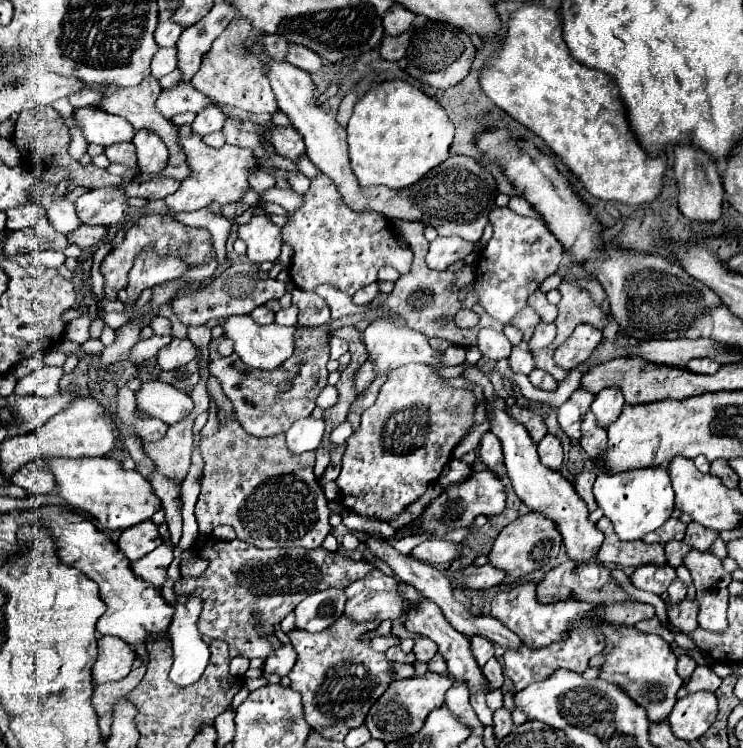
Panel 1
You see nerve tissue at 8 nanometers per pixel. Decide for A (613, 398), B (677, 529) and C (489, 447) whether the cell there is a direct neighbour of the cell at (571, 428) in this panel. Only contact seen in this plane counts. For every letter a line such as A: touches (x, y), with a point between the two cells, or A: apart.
A: touches (592, 402)
B: apart
C: apart

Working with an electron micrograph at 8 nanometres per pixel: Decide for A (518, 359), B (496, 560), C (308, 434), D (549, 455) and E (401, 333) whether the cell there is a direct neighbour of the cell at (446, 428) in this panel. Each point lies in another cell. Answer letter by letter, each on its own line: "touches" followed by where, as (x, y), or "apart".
A: apart
B: apart
C: apart
D: apart
E: touches (415, 362)

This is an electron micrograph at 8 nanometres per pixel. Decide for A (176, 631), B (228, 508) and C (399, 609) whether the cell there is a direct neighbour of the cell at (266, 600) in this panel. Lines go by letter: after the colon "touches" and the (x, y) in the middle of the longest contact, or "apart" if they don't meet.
A: touches (201, 609)
B: touches (277, 547)
C: touches (358, 579)

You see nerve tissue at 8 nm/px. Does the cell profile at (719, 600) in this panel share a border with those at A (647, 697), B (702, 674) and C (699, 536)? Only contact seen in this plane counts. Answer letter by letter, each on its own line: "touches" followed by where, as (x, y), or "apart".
A: apart
B: apart
C: touches (699, 550)

